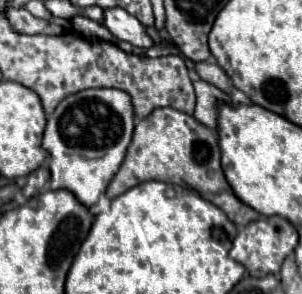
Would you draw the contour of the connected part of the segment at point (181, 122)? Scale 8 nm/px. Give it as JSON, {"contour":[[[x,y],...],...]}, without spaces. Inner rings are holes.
{"contour":[[[156,108],[150,116],[146,116],[136,124],[134,138],[128,146],[126,158],[120,170],[116,172],[114,180],[110,182],[106,196],[116,198],[126,190],[148,180],[186,184],[194,188],[204,200],[218,206],[236,226],[246,226],[260,218],[256,210],[252,210],[234,196],[230,184],[226,182],[220,168],[220,150],[216,132],[200,124],[194,116],[188,116],[174,108]]]}

